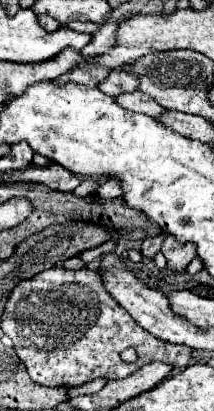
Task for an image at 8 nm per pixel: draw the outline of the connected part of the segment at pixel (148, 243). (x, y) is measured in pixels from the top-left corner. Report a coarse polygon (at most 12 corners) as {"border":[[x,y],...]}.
{"border":[[164,236],[144,240],[140,248],[142,256],[154,258],[160,250]]}

